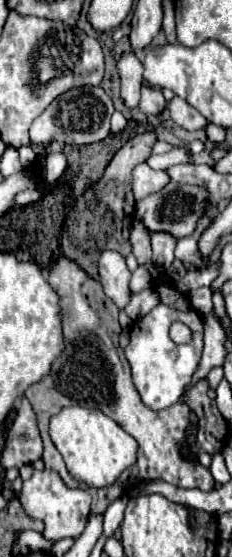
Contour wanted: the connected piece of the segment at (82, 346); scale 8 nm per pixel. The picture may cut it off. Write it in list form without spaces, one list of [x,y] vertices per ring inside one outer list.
[[[59,256],[49,266],[49,284],[57,290],[61,296],[61,314],[63,314],[63,336],[65,336],[65,352],[55,360],[51,374],[45,376],[41,382],[33,384],[25,396],[29,398],[37,420],[41,438],[45,444],[43,462],[47,468],[53,468],[59,472],[61,478],[69,478],[69,472],[65,470],[63,458],[55,444],[49,438],[49,420],[65,406],[87,406],[93,408],[93,404],[105,412],[109,418],[113,418],[125,432],[129,432],[139,442],[139,454],[137,462],[129,466],[119,478],[117,484],[109,488],[95,490],[91,488],[93,504],[91,514],[103,514],[111,500],[123,496],[131,490],[133,482],[157,478],[165,480],[169,484],[181,486],[181,488],[199,488],[199,490],[213,490],[215,480],[207,468],[201,464],[187,460],[179,452],[179,444],[185,436],[185,428],[191,420],[191,410],[185,402],[177,402],[165,410],[151,410],[147,408],[141,398],[137,396],[137,390],[133,388],[129,364],[123,356],[123,350],[119,346],[119,334],[121,326],[117,320],[119,308],[109,300],[97,280],[93,280],[75,260],[67,256]]]

